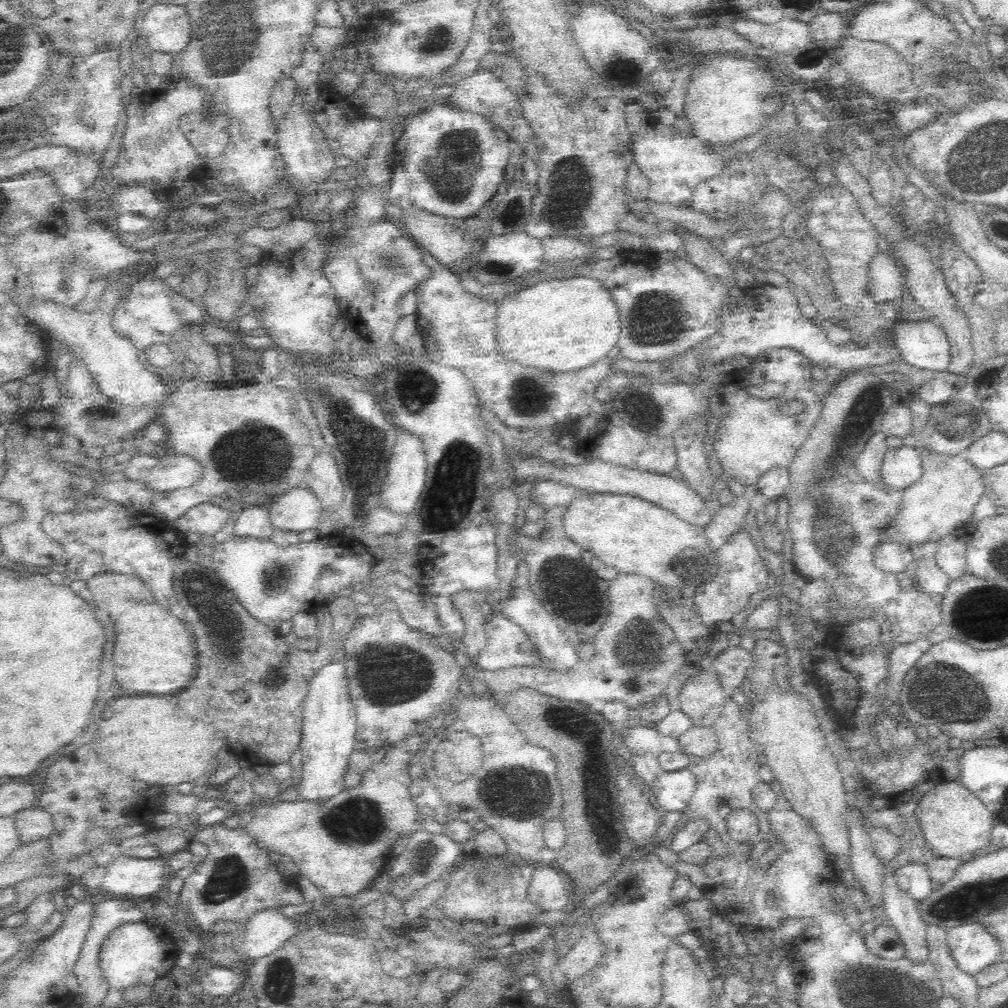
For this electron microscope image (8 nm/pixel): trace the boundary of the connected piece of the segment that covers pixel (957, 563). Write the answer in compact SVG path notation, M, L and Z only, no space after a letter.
M950 533L937 542L938 549L933 559L946 577L952 582L967 574L966 544L962 539Z

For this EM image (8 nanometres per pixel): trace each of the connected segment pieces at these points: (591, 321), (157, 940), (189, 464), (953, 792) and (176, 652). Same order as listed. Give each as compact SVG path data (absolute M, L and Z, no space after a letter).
M584 276L556 278L556 280L546 280L522 290L520 296L514 300L510 298L502 300L498 304L494 335L498 338L502 354L516 360L518 364L544 368L554 373L576 372L604 358L608 350L618 342L621 326L618 318L620 316L618 316L614 298L610 290L602 286L602 282L594 278L584 278Z
M153 920L133 922L118 926L104 939L100 949L100 968L110 990L140 995L143 984L150 986L152 992L154 980L168 976L179 949L172 932L164 928L164 925Z
M168 452L157 458L145 482L146 487L155 493L170 492L194 486L200 478L202 478L202 467L194 457Z
M943 780L934 786L916 803L912 814L920 823L926 846L933 857L956 858L968 853L977 855L990 849L992 814L960 780Z
M103 572L96 574L94 578L90 578L88 590L92 592L94 602L100 608L108 610L110 618L114 620L114 626L116 626L116 652L114 652L116 682L120 684L122 690L126 690L128 694L160 694L162 696L162 694L172 694L176 690L190 686L194 666L198 664L192 636L188 634L182 620L178 620L166 608L156 604L154 596L140 582L140 578L122 576L122 574L114 574L114 572Z

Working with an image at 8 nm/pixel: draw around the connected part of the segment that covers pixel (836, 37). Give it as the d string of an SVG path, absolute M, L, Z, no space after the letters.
M830 12L818 13L810 22L810 35L812 41L819 45L831 45L838 47L841 40L848 35L848 24L838 16Z

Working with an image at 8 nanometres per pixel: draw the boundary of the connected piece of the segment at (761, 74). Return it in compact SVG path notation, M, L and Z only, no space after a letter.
M733 56L699 58L685 97L683 117L689 122L691 135L706 144L728 146L742 140L748 132L762 130L762 120L782 108L783 97L774 88L776 78L752 60Z

